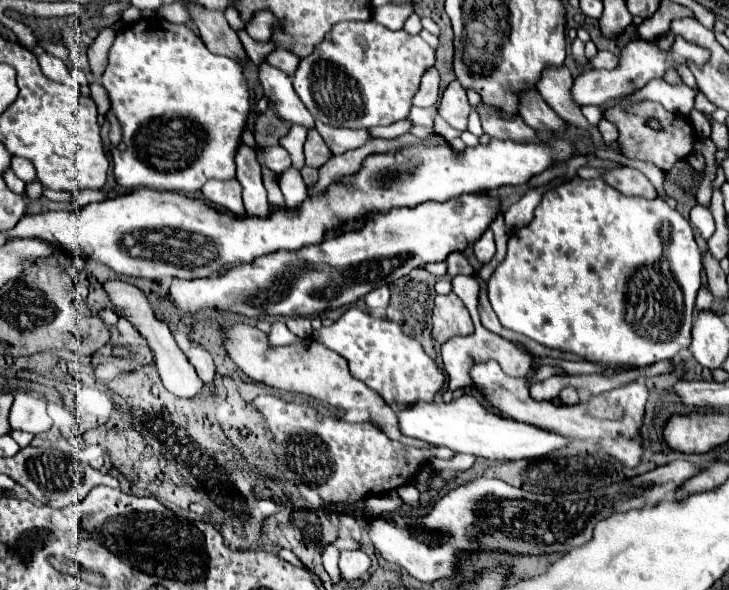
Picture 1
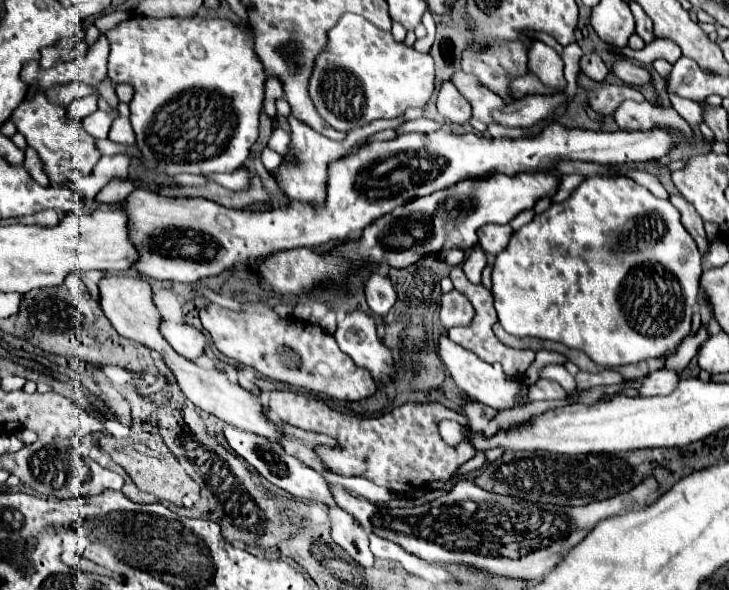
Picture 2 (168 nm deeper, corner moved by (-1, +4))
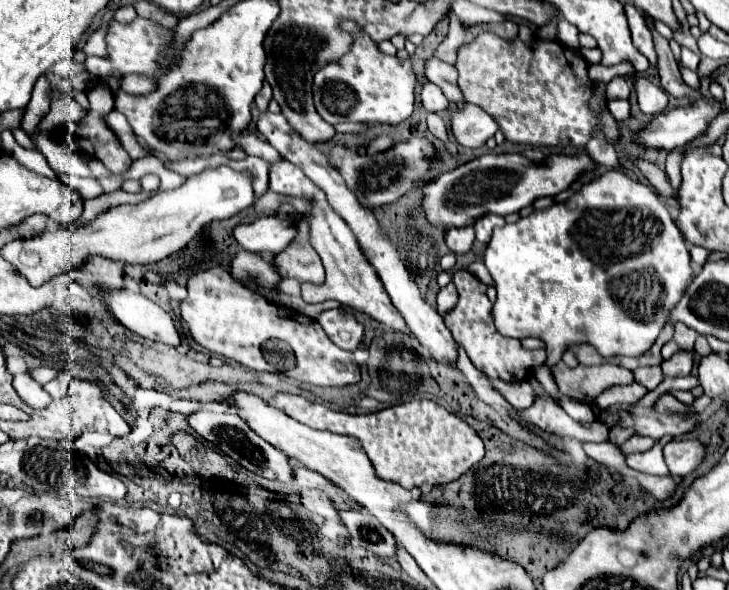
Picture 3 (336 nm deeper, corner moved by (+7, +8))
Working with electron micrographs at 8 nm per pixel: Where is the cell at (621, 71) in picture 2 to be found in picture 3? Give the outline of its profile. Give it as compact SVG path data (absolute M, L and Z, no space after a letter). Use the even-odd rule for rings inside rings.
M633 78L633 84L639 96L639 108L645 114L663 112L663 108L667 106L667 94L657 84L653 84L647 78Z

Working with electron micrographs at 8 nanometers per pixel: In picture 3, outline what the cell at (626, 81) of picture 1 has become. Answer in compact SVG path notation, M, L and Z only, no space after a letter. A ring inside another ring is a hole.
M463 104L463 108L455 110L451 114L451 126L457 142L469 148L485 144L487 138L495 136L495 132L499 130L495 118L477 104Z

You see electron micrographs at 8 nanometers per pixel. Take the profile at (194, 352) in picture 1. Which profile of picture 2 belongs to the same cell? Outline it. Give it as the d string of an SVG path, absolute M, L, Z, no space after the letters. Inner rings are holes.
M161 320L159 330L177 354L181 354L189 360L203 356L203 348L207 344L207 338L201 330L197 330L189 324L175 324L175 322L167 322L167 320Z

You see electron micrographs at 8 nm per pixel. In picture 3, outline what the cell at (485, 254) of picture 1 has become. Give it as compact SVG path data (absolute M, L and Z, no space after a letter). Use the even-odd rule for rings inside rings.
M483 216L483 218L479 218L479 220L473 224L473 228L475 228L475 238L477 238L479 242L487 244L487 242L489 242L489 236L491 236L491 232L493 232L495 226L501 226L501 216Z

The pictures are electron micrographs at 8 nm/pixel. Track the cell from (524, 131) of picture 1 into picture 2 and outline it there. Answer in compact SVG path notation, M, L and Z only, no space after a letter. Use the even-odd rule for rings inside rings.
M457 70L451 76L451 84L465 96L465 100L471 104L471 112L473 118L485 122L485 124L493 124L491 112L495 108L503 108L505 102L501 100L501 96L497 96L495 92L491 92L489 88L485 88L473 74L467 74L463 70Z

